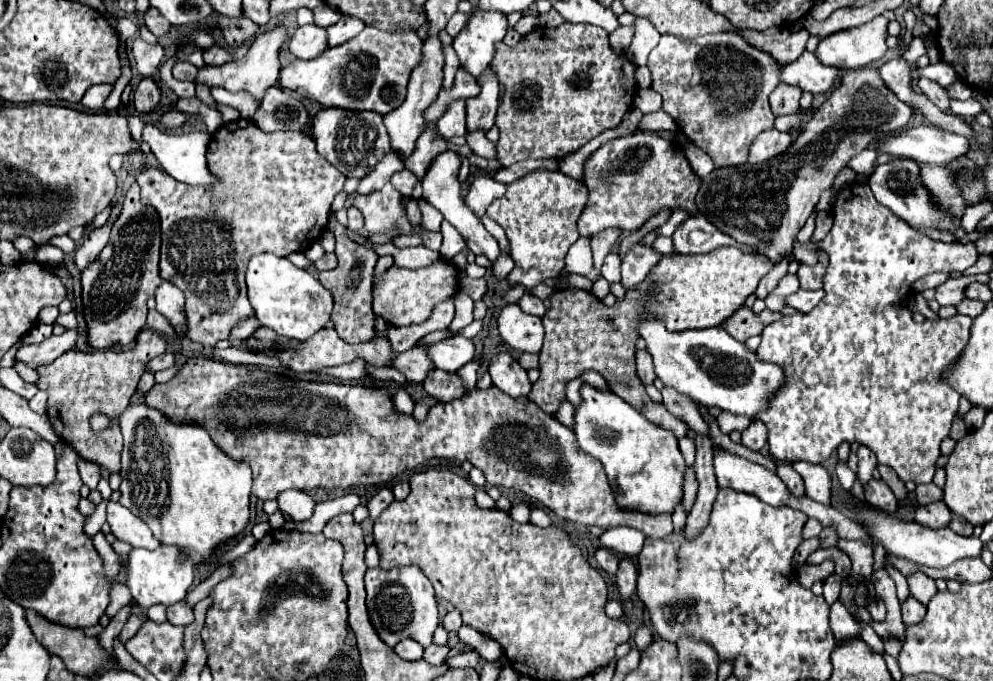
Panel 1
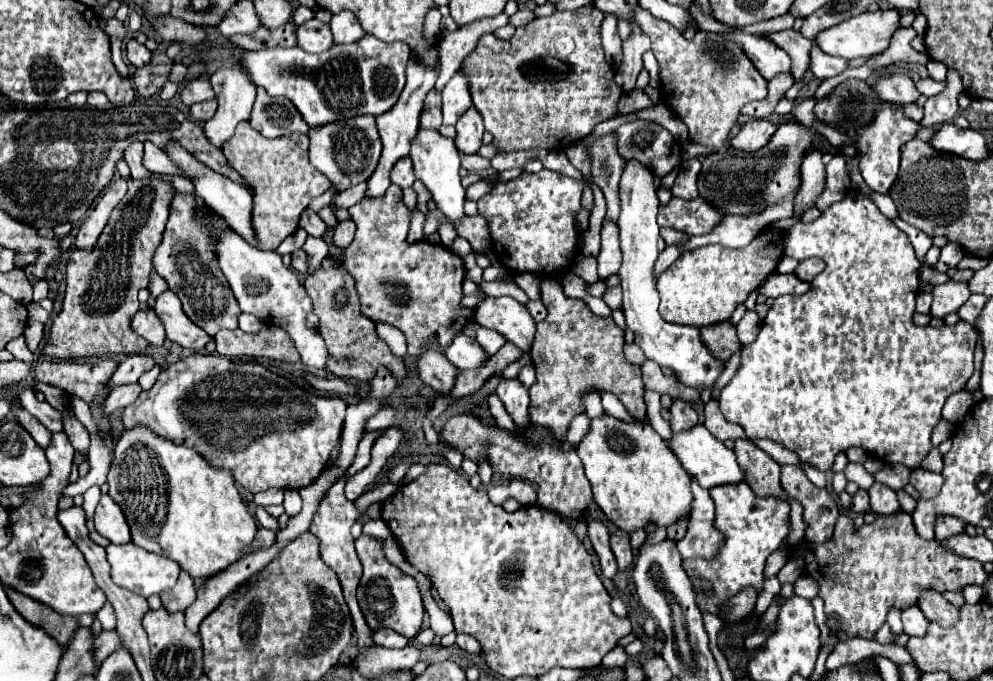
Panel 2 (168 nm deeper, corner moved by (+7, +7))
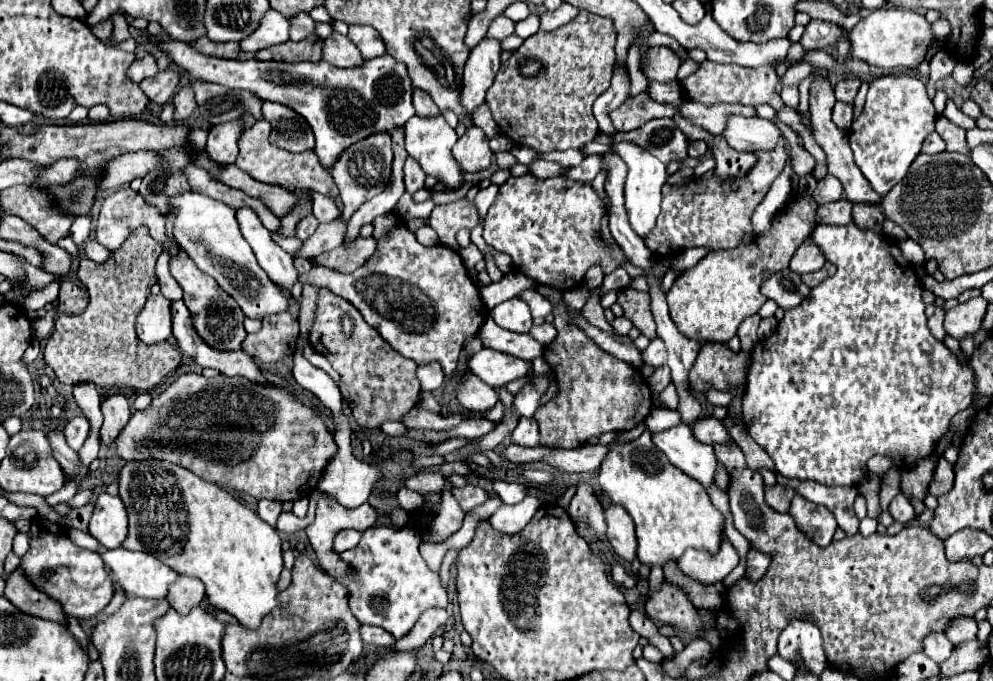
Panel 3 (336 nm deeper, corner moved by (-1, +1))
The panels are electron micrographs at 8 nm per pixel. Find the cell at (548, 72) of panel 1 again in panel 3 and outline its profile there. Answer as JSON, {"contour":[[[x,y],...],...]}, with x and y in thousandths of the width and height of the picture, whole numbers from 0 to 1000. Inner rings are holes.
{"contour":[[[585,16],[581,28],[563,43],[553,48],[543,46],[529,57],[521,75],[507,75],[505,101],[490,134],[490,154],[503,192],[517,210],[531,213],[543,225],[585,219],[589,210],[595,210],[603,195],[601,175],[597,172],[597,151],[605,137],[609,137],[609,131],[613,131],[619,90],[619,57],[617,34],[611,25]]]}

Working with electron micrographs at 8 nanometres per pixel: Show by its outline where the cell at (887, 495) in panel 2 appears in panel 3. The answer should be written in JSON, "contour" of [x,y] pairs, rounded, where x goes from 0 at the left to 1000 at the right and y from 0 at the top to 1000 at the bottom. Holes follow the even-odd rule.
{"contour":[[[907,724],[897,736],[895,753],[897,753],[897,759],[899,759],[901,765],[905,765],[905,768],[909,768],[909,771],[913,771],[913,768],[917,768],[917,765],[921,762],[919,742],[917,742],[915,733],[913,733],[911,727],[907,727]]]}

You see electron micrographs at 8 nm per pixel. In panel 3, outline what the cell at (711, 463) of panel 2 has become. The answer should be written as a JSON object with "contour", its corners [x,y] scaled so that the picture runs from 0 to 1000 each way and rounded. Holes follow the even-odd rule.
{"contour":[[[684,621],[672,633],[660,636],[658,648],[680,686],[702,703],[710,718],[720,709],[720,692],[724,683],[720,659],[718,653],[706,651],[694,624]]]}

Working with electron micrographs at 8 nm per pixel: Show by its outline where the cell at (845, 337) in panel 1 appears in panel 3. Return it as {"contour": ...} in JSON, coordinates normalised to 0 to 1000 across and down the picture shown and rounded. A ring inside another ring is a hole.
{"contour":[[[859,325],[853,330],[823,330],[817,342],[817,354],[829,369],[831,380],[843,389],[843,404],[831,410],[827,419],[823,419],[815,436],[799,454],[791,457],[789,474],[784,471],[780,489],[774,498],[764,501],[756,515],[756,539],[752,548],[750,577],[748,577],[748,618],[754,633],[754,639],[774,665],[774,671],[780,680],[780,689],[791,700],[803,700],[803,703],[819,703],[827,712],[863,712],[869,698],[873,695],[873,674],[879,668],[891,668],[895,671],[903,689],[911,692],[921,683],[923,674],[930,674],[938,668],[944,648],[954,636],[956,618],[962,606],[974,601],[980,586],[982,571],[982,548],[978,542],[978,533],[968,533],[964,521],[954,512],[952,504],[942,498],[934,480],[932,471],[933,446],[930,445],[930,421],[921,401],[921,392],[915,392],[915,386],[909,380],[905,357],[891,348],[879,336],[867,336]]]}

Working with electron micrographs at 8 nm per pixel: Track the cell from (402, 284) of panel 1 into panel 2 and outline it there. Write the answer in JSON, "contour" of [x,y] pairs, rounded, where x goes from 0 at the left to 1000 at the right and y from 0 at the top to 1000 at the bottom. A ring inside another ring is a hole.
{"contour":[[[394,272],[386,289],[364,292],[360,301],[355,301],[355,307],[351,307],[351,313],[353,322],[360,327],[360,342],[355,357],[347,366],[347,377],[337,380],[337,386],[341,392],[347,392],[351,404],[355,404],[364,442],[364,460],[374,471],[384,471],[400,480],[410,498],[414,524],[424,521],[424,510],[428,510],[428,504],[432,504],[434,495],[440,498],[444,518],[448,518],[448,510],[452,510],[456,495],[462,492],[474,471],[474,454],[464,451],[466,439],[464,416],[468,410],[466,380],[445,358],[432,357],[428,352],[410,357],[412,307],[406,301],[404,275],[400,272]]]}

